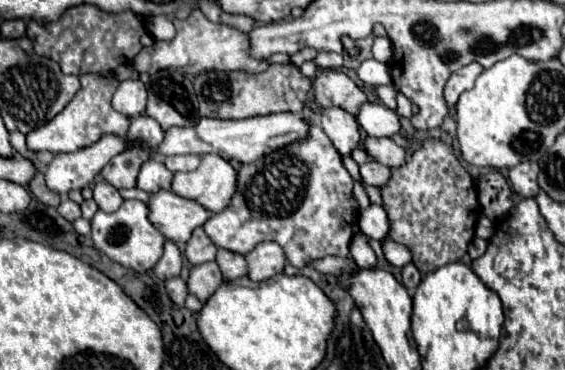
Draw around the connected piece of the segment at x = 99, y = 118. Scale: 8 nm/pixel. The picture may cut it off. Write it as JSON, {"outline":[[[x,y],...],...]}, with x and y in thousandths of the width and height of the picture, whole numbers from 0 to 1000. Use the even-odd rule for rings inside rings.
{"outline":[[[147,200],[140,205],[143,238],[133,254],[133,265],[76,346],[65,346],[62,357],[48,362],[48,400],[51,405],[83,405],[94,416],[104,411],[133,411],[140,400],[168,389],[182,362],[207,362],[221,368],[228,346],[228,319],[204,303],[196,286],[196,259],[204,249],[204,232],[182,205],[182,200]]]}

